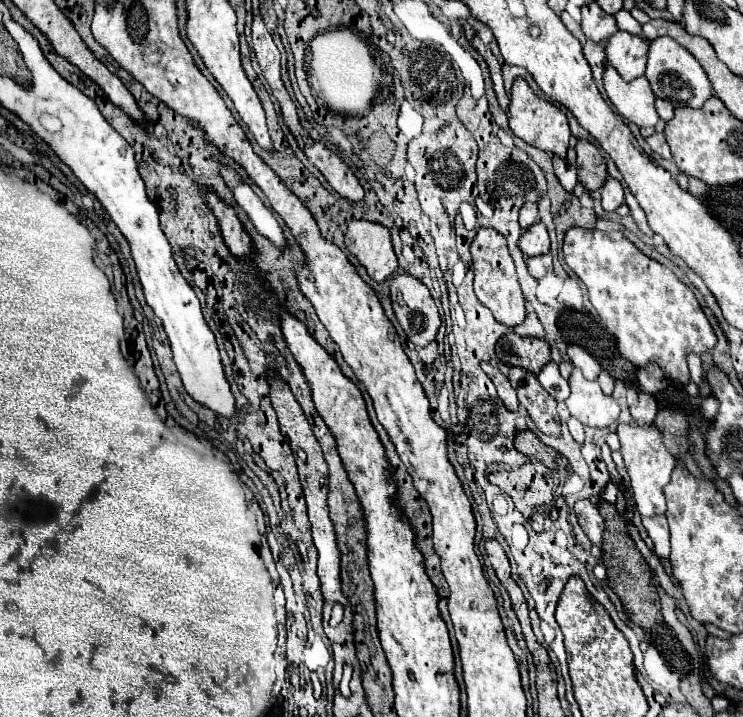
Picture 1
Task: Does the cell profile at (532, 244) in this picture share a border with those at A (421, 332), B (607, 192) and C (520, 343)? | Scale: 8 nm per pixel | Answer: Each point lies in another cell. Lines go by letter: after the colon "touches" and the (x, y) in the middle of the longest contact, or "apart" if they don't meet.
A: apart
B: apart
C: apart

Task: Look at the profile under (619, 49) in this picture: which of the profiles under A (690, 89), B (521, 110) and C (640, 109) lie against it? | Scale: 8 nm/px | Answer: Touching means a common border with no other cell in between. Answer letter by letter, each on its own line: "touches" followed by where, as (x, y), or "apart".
A: touches (646, 58)
B: apart
C: touches (620, 74)

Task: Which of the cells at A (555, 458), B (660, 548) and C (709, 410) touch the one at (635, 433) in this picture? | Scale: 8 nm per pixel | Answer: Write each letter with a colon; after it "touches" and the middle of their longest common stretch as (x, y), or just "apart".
A: apart
B: touches (653, 515)
C: apart

